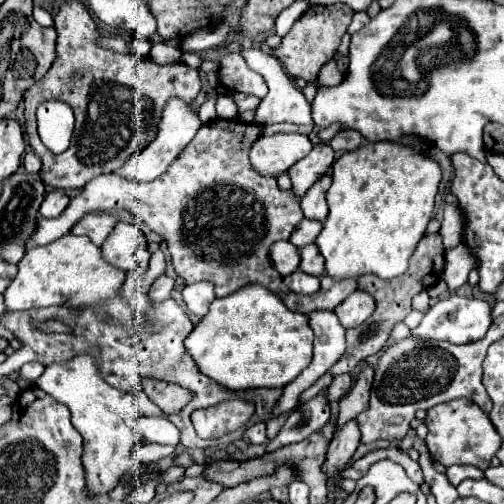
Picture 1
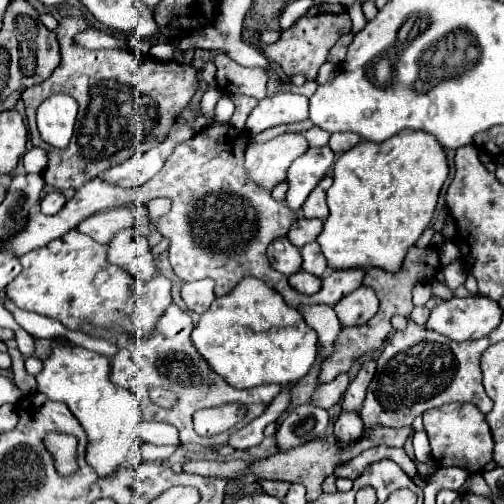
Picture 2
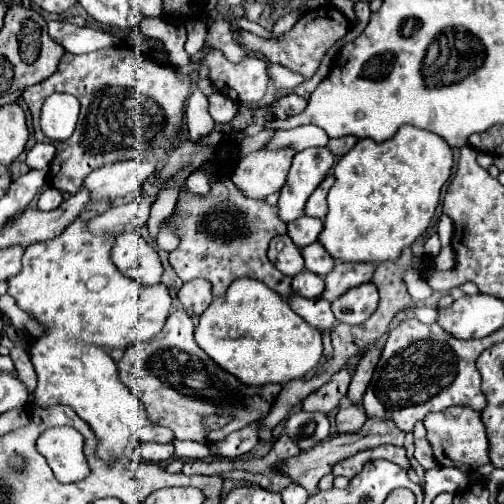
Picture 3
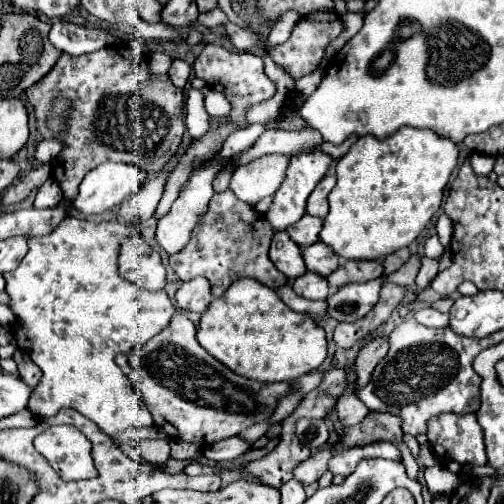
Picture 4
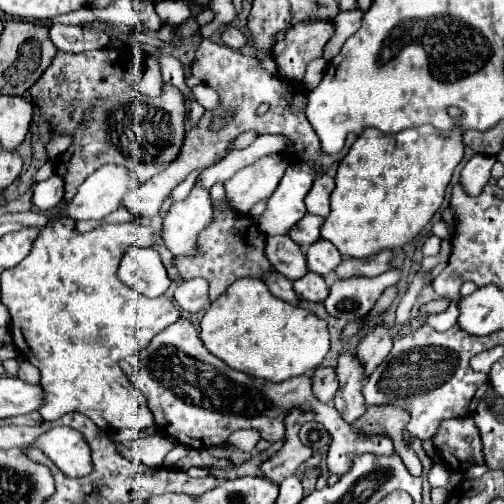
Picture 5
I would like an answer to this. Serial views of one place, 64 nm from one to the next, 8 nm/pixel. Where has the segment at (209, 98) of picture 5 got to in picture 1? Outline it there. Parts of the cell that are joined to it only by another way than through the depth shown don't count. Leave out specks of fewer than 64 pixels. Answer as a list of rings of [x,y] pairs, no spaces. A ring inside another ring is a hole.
[[[220,94],[218,100],[216,100],[216,112],[218,112],[218,118],[222,118],[222,120],[234,120],[236,104],[234,104],[232,96]]]

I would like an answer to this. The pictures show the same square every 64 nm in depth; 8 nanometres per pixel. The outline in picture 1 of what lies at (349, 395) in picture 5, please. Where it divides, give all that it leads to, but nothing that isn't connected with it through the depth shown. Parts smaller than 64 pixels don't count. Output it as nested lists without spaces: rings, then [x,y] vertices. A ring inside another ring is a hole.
[[[348,420],[340,430],[334,432],[334,438],[330,442],[328,456],[326,456],[328,460],[326,472],[328,476],[334,476],[336,484],[342,478],[340,468],[344,468],[344,464],[352,458],[358,446],[360,446],[360,428],[356,426],[356,420]]]

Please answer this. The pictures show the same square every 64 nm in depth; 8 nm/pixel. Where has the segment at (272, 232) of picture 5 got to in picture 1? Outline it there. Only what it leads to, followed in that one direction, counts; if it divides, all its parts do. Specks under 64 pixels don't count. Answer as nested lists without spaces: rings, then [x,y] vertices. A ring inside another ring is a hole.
[[[316,144],[314,150],[310,150],[308,156],[298,160],[290,170],[290,180],[292,180],[292,192],[300,200],[308,188],[324,176],[334,162],[334,150],[328,144]]]

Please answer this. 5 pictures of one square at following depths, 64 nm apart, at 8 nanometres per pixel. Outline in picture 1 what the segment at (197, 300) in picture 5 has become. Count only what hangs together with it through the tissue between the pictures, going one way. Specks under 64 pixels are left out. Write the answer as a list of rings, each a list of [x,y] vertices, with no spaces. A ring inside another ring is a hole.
[[[212,282],[188,284],[188,286],[184,286],[182,296],[184,296],[184,302],[186,302],[190,312],[194,312],[196,316],[204,316],[208,312],[210,302],[216,298],[214,284]]]

